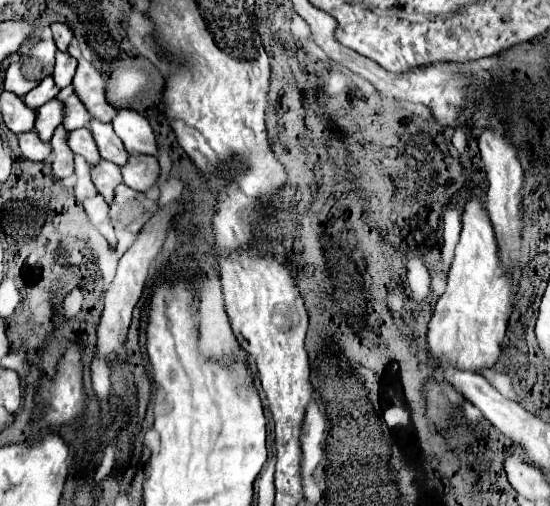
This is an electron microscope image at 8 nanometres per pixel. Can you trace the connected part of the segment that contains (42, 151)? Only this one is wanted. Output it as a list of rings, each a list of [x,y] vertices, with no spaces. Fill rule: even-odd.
[[[34,131],[22,133],[18,137],[20,151],[30,161],[46,161],[50,157],[50,143],[42,143]]]

